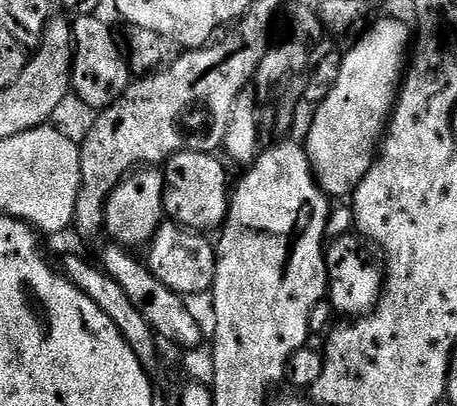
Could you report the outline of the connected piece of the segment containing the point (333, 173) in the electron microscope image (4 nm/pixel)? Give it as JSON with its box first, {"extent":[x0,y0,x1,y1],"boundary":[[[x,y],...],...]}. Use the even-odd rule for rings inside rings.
{"extent":[307,18,410,200],"boundary":[[[381,18],[349,51],[344,51],[339,80],[335,88],[331,88],[331,96],[327,96],[327,100],[323,100],[316,107],[317,115],[309,126],[309,142],[307,141],[307,153],[309,163],[313,166],[313,174],[330,199],[337,200],[344,194],[345,197],[352,195],[363,176],[367,176],[367,172],[373,167],[373,159],[379,153],[379,143],[389,125],[390,115],[403,85],[410,46],[410,27],[408,30],[397,18]]]}

